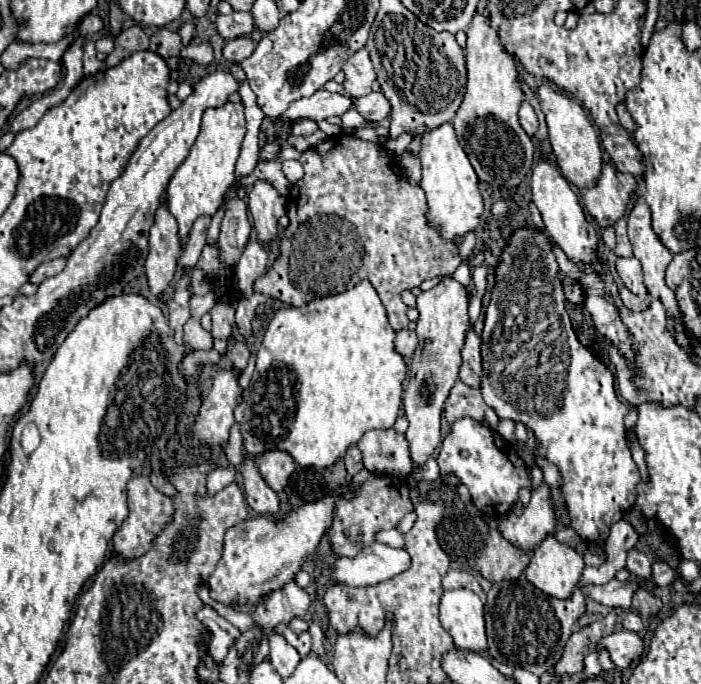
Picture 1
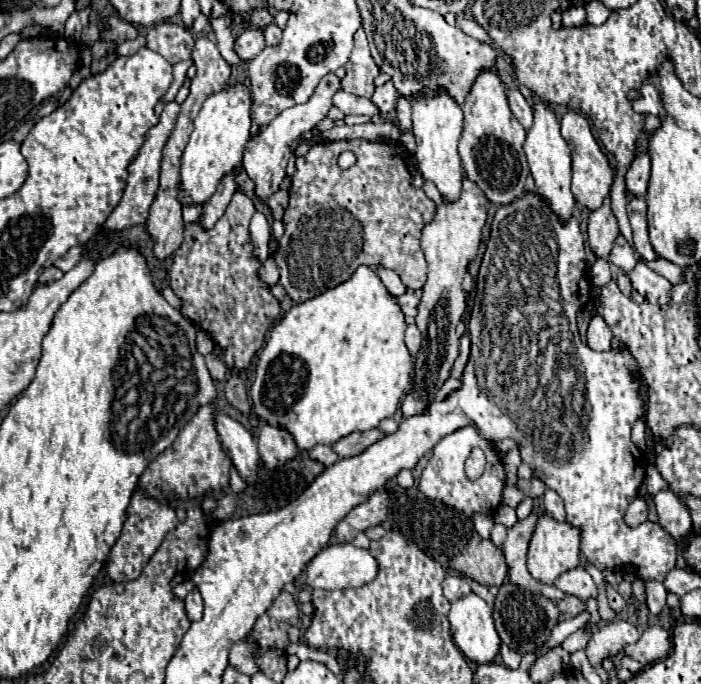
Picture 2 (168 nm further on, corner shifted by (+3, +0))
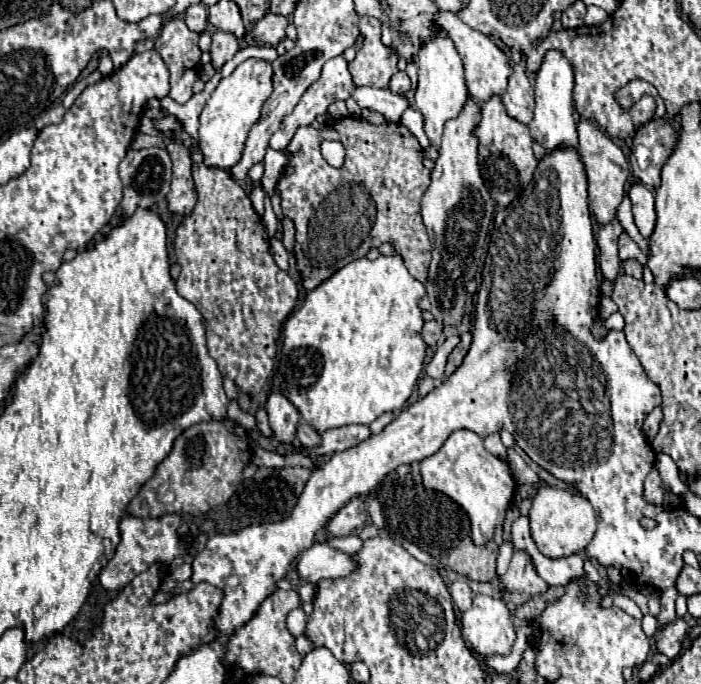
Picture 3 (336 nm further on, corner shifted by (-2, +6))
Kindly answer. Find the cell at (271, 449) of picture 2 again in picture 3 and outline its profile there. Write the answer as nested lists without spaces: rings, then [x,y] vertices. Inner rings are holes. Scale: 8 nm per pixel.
[[[271,393],[267,399],[267,415],[269,425],[273,429],[273,437],[281,443],[293,443],[297,437],[297,425],[299,425],[299,413],[281,397],[281,393]]]

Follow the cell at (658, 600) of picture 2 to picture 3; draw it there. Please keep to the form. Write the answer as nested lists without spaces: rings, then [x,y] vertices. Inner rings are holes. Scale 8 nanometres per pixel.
[[[669,587],[661,591],[661,613],[659,613],[659,623],[667,625],[675,621],[675,599],[677,599],[677,589]]]

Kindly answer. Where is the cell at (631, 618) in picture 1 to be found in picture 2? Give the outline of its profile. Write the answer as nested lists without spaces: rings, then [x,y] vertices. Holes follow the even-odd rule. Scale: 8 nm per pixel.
[[[614,619],[610,623],[604,623],[590,639],[586,651],[586,657],[592,667],[600,667],[606,657],[616,657],[622,653],[622,649],[630,643],[636,643],[640,639],[640,633],[634,625],[622,619]]]

